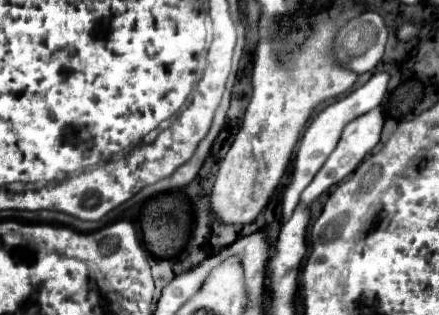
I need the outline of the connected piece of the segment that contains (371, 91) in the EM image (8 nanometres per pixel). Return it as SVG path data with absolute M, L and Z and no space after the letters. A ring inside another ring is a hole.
M376 73L376 75L372 75L372 79L370 79L366 85L362 85L360 89L352 91L350 95L338 99L336 103L332 103L330 107L326 107L324 111L320 111L320 113L312 119L312 123L308 125L308 129L304 131L304 135L302 135L302 139L300 139L300 143L298 143L292 181L290 181L290 185L286 187L284 197L282 197L282 223L292 217L294 209L296 209L296 205L298 205L298 201L300 201L300 193L302 193L302 191L306 189L306 185L314 179L314 175L318 173L318 169L324 165L324 161L328 159L328 155L330 155L330 153L334 151L334 147L338 145L340 135L342 135L342 129L344 129L350 121L354 121L356 117L360 117L360 115L368 113L370 109L382 105L384 97L388 95L388 79L390 79L388 73Z

